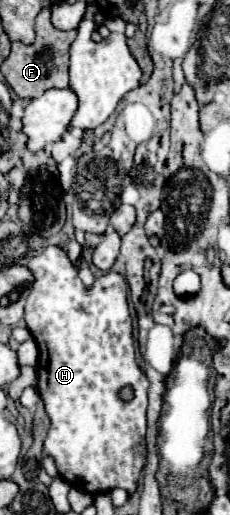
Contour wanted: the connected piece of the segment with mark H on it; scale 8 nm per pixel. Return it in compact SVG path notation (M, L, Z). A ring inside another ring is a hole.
M48 246L42 254L34 256L30 262L28 262L28 268L34 272L34 288L26 300L26 312L24 312L24 320L28 324L28 330L32 332L38 348L40 348L40 358L38 358L38 394L40 398L44 400L46 404L46 412L50 416L50 430L48 430L48 436L46 436L46 442L44 442L44 452L50 454L54 460L56 460L56 466L58 466L58 472L60 476L72 484L74 488L80 488L88 494L100 494L100 492L108 492L112 488L126 488L130 494L134 494L136 486L138 486L138 478L140 478L140 472L146 464L146 448L144 448L144 434L146 434L146 410L148 410L148 378L144 376L144 372L138 368L136 364L136 356L134 356L134 342L132 342L132 320L130 320L130 312L128 312L128 286L124 282L124 278L120 274L106 274L102 278L98 278L92 286L92 290L86 290L80 276L78 276L78 270L72 266L70 258L66 256L66 252L62 252L58 246ZM124 386L130 386L134 390L134 398L124 402L118 398L118 390L124 388Z

